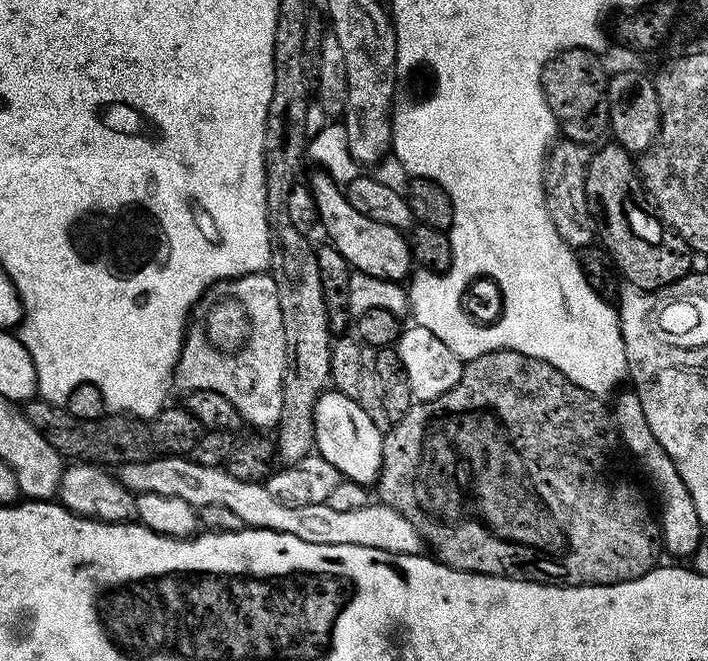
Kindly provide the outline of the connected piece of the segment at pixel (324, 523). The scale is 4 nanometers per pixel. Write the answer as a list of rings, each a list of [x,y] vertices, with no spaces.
[[[157,455],[142,462],[121,464],[118,479],[133,494],[162,494],[170,498],[182,498],[194,509],[206,506],[226,506],[238,514],[249,528],[272,530],[278,534],[294,534],[302,542],[318,546],[370,546],[374,550],[386,550],[390,554],[419,556],[425,551],[426,541],[409,520],[398,510],[379,502],[370,502],[358,510],[333,510],[328,503],[306,506],[282,506],[271,496],[263,483],[244,482],[234,478],[227,467],[202,466],[188,456]]]

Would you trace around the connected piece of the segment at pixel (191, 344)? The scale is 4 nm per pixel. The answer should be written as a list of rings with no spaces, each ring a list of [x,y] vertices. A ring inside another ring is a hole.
[[[251,272],[213,284],[190,316],[192,321],[186,328],[184,348],[176,363],[175,387],[214,390],[240,411],[245,425],[253,424],[256,430],[275,429],[282,414],[286,334],[282,330],[278,286],[274,286],[271,274]]]

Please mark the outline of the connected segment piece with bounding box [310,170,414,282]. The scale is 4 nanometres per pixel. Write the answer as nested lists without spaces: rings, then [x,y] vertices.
[[[323,170],[313,171],[310,187],[320,215],[319,227],[324,228],[327,243],[332,244],[346,258],[355,271],[370,274],[374,278],[404,282],[409,279],[414,268],[410,240],[403,231],[389,224],[376,222],[361,211],[354,210],[348,201],[345,189]]]

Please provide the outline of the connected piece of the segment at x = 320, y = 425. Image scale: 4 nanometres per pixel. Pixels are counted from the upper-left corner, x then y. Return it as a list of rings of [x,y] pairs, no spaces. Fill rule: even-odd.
[[[325,390],[323,394],[318,398],[318,402],[314,406],[314,434],[316,435],[316,448],[320,450],[328,450],[324,448],[340,448],[340,460],[338,459],[338,467],[345,477],[359,484],[365,486],[375,485],[376,481],[380,478],[380,467],[382,466],[382,446],[384,445],[384,432],[382,428],[379,428],[375,424],[373,413],[366,413],[362,410],[362,406],[359,405],[359,402],[356,398],[342,394],[341,392],[335,390]]]

